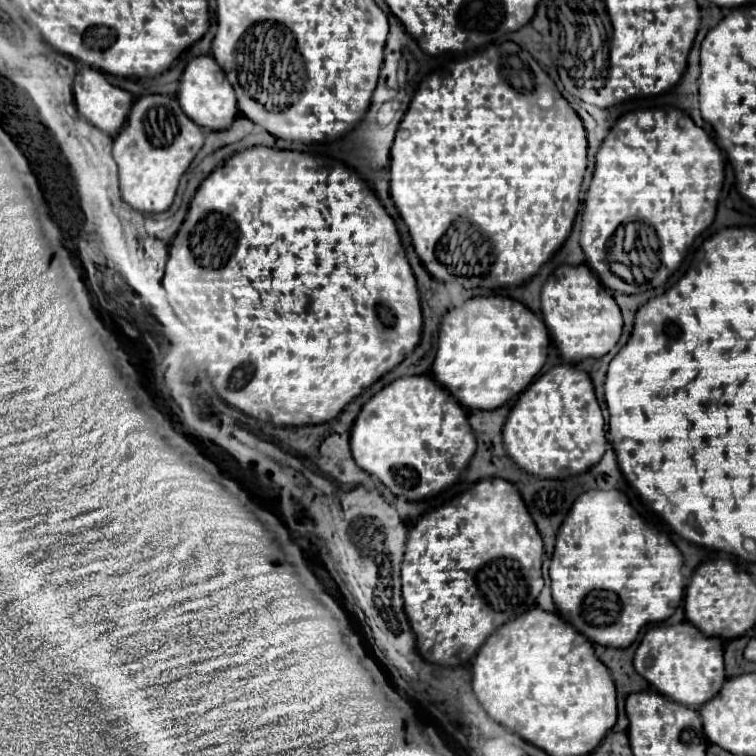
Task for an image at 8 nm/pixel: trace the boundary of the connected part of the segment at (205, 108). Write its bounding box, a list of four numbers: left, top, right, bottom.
[178,56,238,130]

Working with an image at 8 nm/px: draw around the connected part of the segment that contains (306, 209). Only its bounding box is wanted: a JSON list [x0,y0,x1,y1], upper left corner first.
[162,146,422,426]

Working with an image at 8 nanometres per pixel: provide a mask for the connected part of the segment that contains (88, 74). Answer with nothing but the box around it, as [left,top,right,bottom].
[74,66,132,136]

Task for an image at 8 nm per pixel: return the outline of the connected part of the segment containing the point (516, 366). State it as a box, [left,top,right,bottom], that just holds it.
[432,296,548,410]

